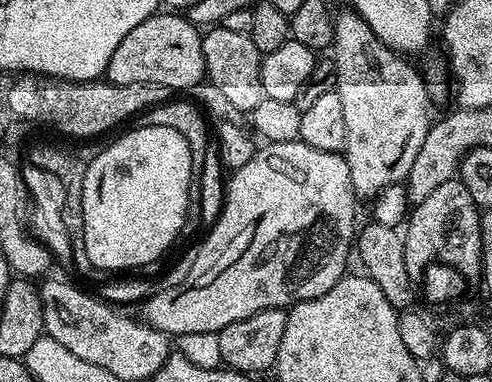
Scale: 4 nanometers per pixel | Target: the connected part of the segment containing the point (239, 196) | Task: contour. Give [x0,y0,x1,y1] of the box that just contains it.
[142,140,357,338]

